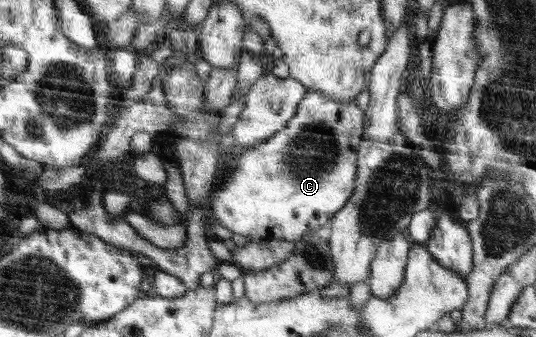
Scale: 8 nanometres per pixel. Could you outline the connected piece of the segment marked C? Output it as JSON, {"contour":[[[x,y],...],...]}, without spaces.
{"contour":[[[308,90],[305,98],[298,104],[297,114],[294,115],[294,118],[287,123],[287,126],[282,131],[277,132],[272,138],[268,138],[263,144],[250,146],[243,152],[236,154],[234,158],[232,158],[232,164],[224,170],[224,174],[222,174],[222,176],[215,176],[213,185],[211,185],[209,193],[207,193],[208,205],[206,206],[208,208],[208,216],[213,217],[219,225],[231,231],[233,234],[247,236],[251,241],[275,239],[295,242],[307,235],[309,231],[318,231],[346,207],[347,202],[350,201],[351,194],[354,194],[357,189],[359,167],[358,151],[365,135],[367,120],[366,112],[361,112],[361,110],[357,108],[355,99],[347,102],[335,101],[319,91]]]}

